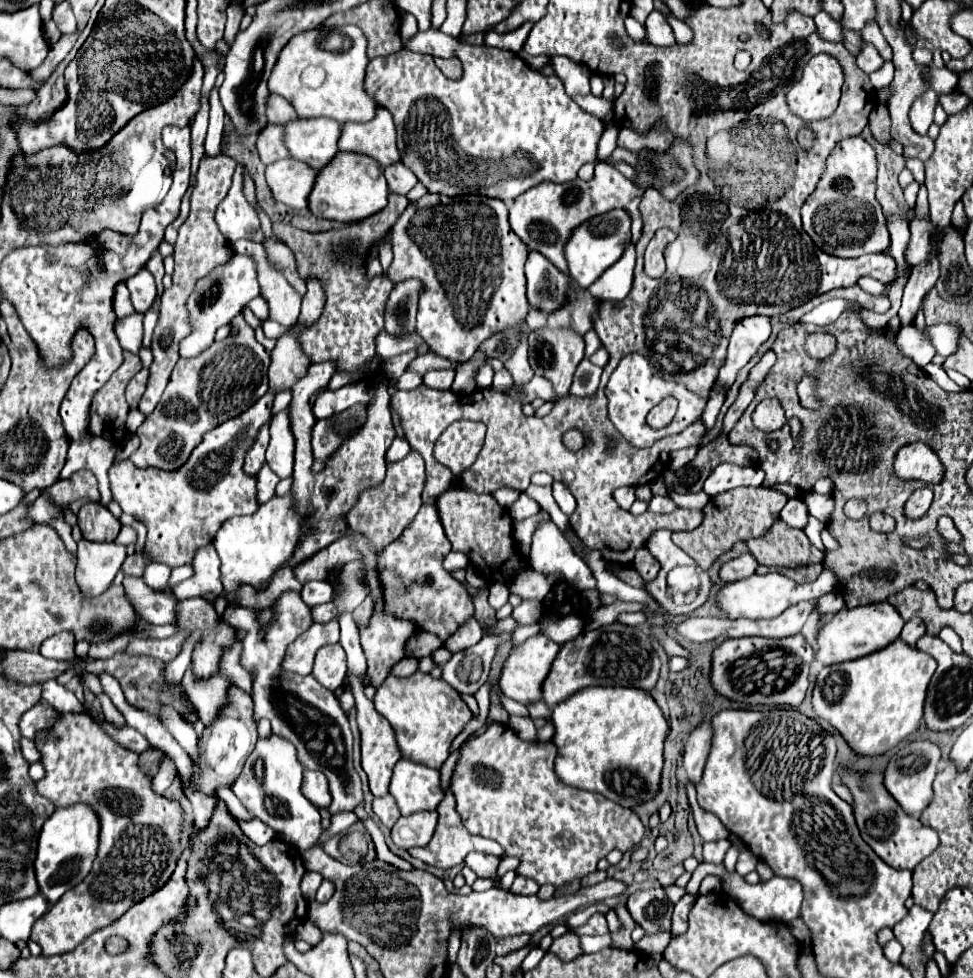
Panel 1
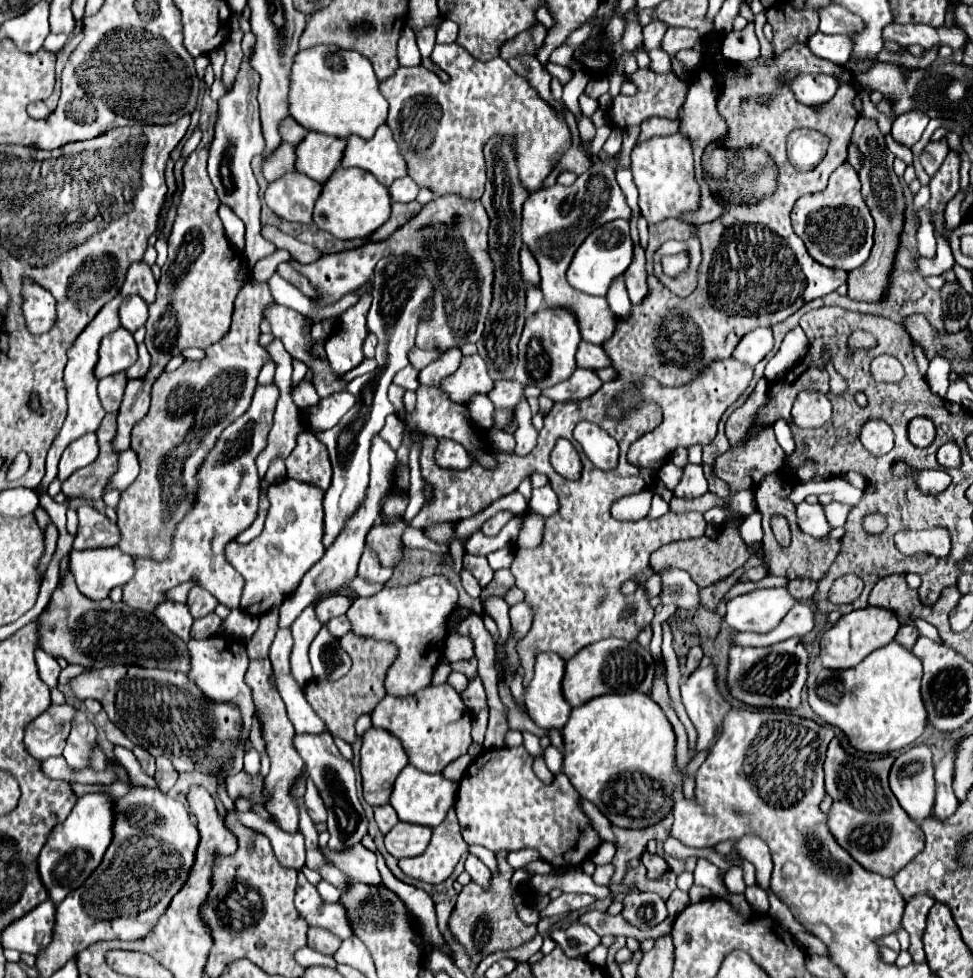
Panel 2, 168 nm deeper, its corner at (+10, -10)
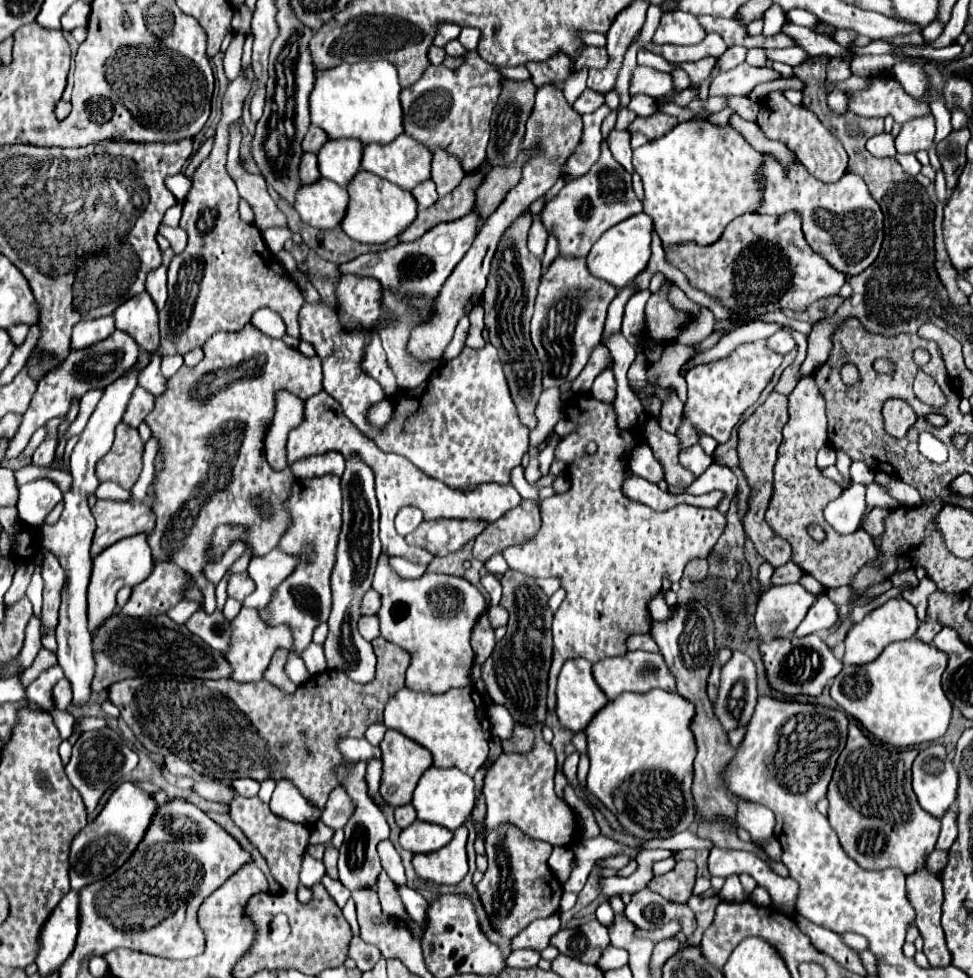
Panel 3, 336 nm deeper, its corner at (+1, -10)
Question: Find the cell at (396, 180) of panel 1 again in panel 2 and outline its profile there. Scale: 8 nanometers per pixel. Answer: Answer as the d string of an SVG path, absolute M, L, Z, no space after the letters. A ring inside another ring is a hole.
M402 177L402 179L396 179L396 183L390 185L390 197L392 201L400 201L400 203L410 203L416 199L420 187L416 185L416 181L412 177Z

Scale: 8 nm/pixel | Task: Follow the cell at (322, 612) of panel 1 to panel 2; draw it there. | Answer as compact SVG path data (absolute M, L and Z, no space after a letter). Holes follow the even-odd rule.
M346 615L344 617L336 617L336 619L330 619L326 625L328 625L330 633L336 635L336 637L342 637L342 635L346 635L346 633L352 631L352 623L348 623Z

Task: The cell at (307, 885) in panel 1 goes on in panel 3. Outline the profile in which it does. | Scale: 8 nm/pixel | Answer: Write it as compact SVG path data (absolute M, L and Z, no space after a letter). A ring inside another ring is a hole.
M305 853L303 857L303 865L301 865L301 883L303 885L313 885L313 883L321 883L321 879L325 877L325 867L323 861L317 861L313 857L309 857Z

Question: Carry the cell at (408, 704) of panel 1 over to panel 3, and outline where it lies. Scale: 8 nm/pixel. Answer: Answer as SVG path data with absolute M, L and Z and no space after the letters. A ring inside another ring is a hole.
M473 687L449 689L441 695L429 693L413 693L409 689L401 689L393 695L385 707L385 727L395 727L405 737L423 745L433 755L435 767L457 767L465 775L471 775L485 763L489 755L489 719L483 697L477 693L475 699Z

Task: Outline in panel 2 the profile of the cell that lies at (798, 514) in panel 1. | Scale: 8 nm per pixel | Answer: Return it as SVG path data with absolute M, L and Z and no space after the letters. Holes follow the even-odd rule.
M802 501L796 509L796 515L798 515L800 529L812 537L826 537L832 529L824 515L824 505L820 505L820 503Z

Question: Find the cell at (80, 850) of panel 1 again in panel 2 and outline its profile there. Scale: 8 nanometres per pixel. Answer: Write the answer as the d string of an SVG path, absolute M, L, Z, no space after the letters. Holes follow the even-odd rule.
M92 793L80 797L68 819L52 831L40 853L40 877L54 903L60 903L70 891L80 887L100 865L108 843L112 843L112 819L112 799L104 793Z

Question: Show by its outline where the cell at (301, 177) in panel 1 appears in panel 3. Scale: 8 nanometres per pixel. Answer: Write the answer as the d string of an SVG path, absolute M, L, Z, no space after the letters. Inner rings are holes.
M319 179L297 189L293 209L303 223L315 229L333 229L339 225L341 215L345 215L347 201L347 189L337 187L329 179Z

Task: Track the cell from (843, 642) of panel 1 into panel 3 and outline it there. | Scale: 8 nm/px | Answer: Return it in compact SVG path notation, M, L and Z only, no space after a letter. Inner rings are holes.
M889 599L885 605L873 609L869 615L865 615L863 621L855 623L845 637L845 655L843 655L843 665L865 665L869 661L875 661L881 651L895 641L905 641L911 639L917 631L917 617L913 607L905 599Z

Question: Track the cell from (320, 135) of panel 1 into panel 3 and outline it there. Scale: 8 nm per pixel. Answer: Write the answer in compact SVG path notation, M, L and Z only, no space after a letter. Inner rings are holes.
M329 139L317 153L321 177L347 187L349 179L359 171L363 143L357 139Z

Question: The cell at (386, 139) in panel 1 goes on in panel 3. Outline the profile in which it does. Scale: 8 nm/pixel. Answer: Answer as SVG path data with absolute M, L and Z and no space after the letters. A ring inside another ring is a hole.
M401 133L397 139L393 139L387 145L379 145L379 143L365 145L365 155L361 159L361 169L371 171L371 173L399 185L401 189L411 191L417 183L429 179L429 175L431 175L431 157L433 155L421 143L417 143L409 135Z

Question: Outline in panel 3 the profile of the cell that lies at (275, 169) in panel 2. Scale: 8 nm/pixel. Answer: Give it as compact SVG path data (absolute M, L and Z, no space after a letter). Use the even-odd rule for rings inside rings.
M303 153L301 163L299 163L299 181L305 183L315 183L321 175L317 175L317 155L315 153Z

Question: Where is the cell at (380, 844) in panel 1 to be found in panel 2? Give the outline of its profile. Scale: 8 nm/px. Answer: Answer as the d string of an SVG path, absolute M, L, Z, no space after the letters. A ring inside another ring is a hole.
M378 853L378 869L380 869L380 875L382 875L384 883L388 885L388 889L392 889L392 891L406 903L406 907L408 907L412 913L416 913L416 915L420 917L420 921L424 921L424 927L426 927L424 935L426 935L430 947L434 949L434 945L440 943L440 947L442 947L446 953L450 953L448 943L442 939L438 927L436 927L436 911L434 911L434 903L432 903L430 895L428 895L426 891L422 891L422 889L416 889L416 887L412 887L412 885L402 883L400 879L396 879L396 877L392 875L392 871L386 867L384 857L382 857L380 853Z

